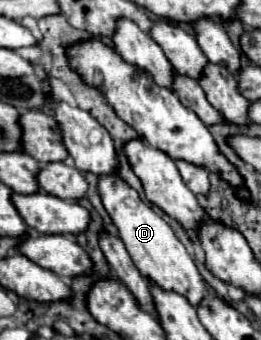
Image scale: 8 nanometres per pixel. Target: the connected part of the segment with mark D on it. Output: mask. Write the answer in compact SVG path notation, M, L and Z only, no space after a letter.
M101 176L99 192L101 192L101 200L103 200L109 216L113 218L115 226L119 228L121 240L123 240L129 256L133 258L133 264L143 274L143 278L147 278L151 284L159 286L161 290L169 290L169 292L177 292L177 294L185 296L197 308L201 304L201 298L205 298L205 294L209 294L209 286L205 284L193 258L187 254L185 246L177 240L177 236L173 234L169 224L163 218L159 218L139 198L139 194L131 186L127 186L119 176Z

